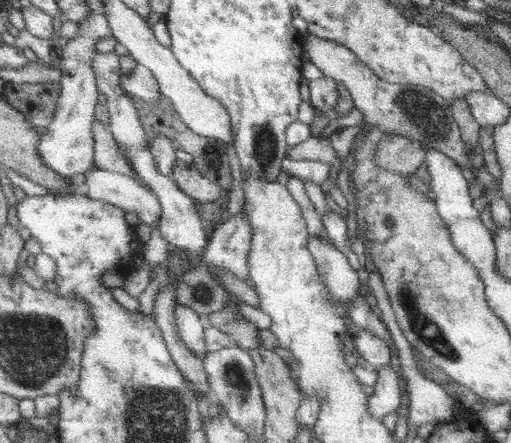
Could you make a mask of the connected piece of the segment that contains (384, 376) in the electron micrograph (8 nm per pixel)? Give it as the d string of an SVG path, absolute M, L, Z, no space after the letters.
M394 365L382 369L375 381L375 392L369 401L369 410L374 417L381 420L386 415L398 411L400 405L400 387Z

